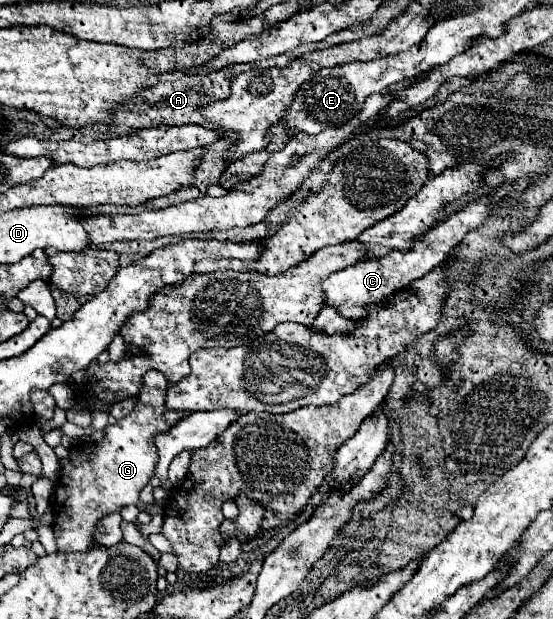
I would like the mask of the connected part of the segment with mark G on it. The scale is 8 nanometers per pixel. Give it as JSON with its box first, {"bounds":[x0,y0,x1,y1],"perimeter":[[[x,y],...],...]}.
{"bounds":[55,370,189,552],"perimeter":[[[151,370],[143,378],[135,408],[117,424],[105,428],[101,442],[77,442],[69,448],[69,458],[61,460],[61,476],[55,486],[55,538],[63,552],[85,552],[95,546],[93,528],[111,512],[119,512],[127,504],[139,502],[139,492],[155,476],[157,446],[155,436],[173,428],[181,418],[189,416],[165,406],[167,380]]]}

